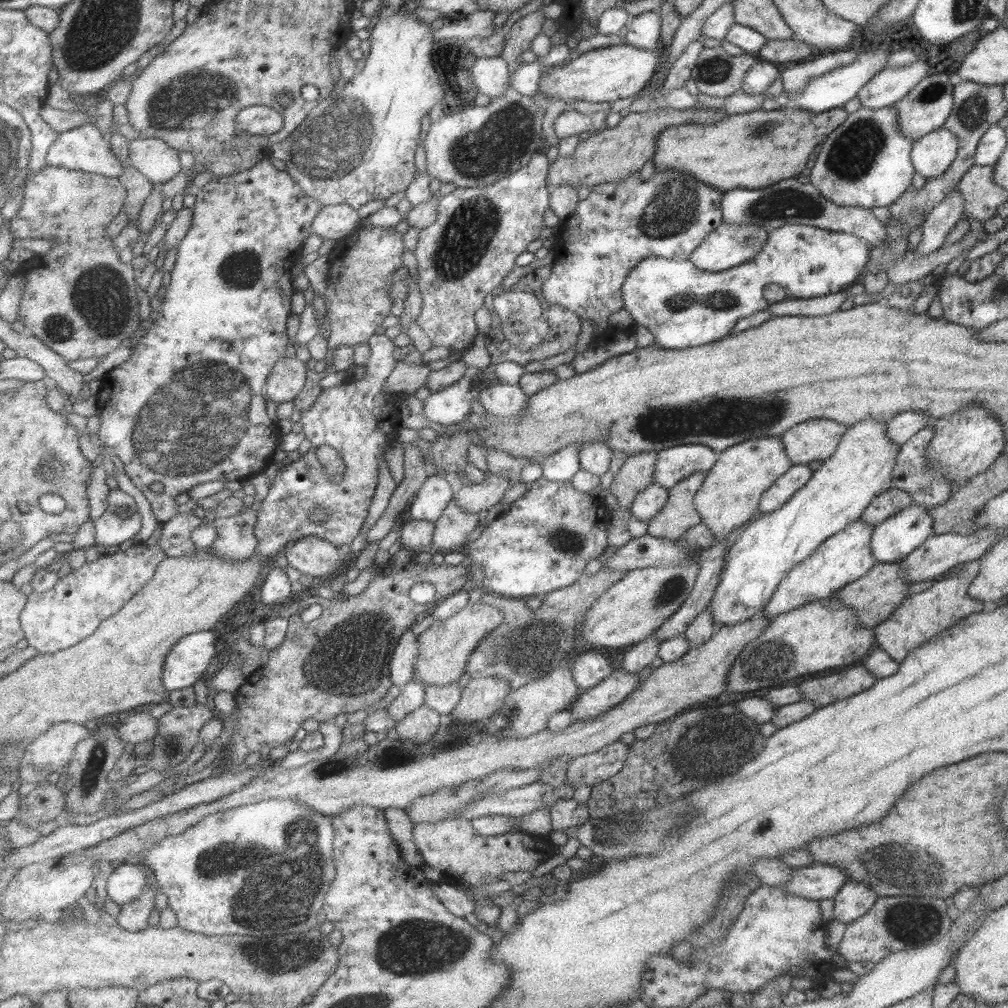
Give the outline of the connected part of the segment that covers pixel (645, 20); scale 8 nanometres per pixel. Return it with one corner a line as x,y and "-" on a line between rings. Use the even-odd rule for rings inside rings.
655,8
650,12
643,12
630,18
627,23
627,34
623,42
641,50
655,50
659,41
659,12

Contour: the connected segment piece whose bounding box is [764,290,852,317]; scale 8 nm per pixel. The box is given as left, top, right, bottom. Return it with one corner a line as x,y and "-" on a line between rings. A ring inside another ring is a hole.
837,292
816,298
793,298
769,303
764,310
772,316
821,316
832,313
839,308
841,302
850,298
852,293

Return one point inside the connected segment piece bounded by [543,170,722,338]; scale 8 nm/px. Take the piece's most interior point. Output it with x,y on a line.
619,224

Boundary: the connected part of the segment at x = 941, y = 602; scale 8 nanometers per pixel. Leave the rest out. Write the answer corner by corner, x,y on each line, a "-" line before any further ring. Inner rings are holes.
979,559
969,562
963,570
937,579
934,583
918,592
906,597
906,599
889,615
889,618
877,627
873,627
875,642
878,648
895,662
900,663
903,657
916,646
933,639
939,632
948,630
958,621
967,616
981,611
982,602
973,600
967,596
967,587
975,578
979,570

